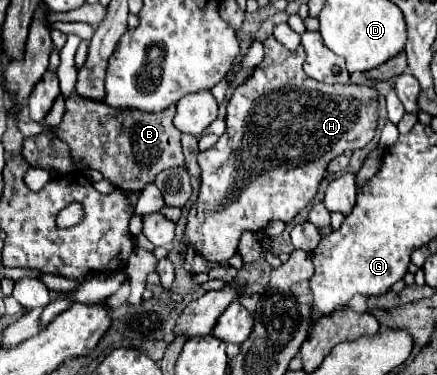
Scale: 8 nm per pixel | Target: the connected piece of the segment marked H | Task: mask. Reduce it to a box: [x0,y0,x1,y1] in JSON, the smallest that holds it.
[182,36,376,264]

